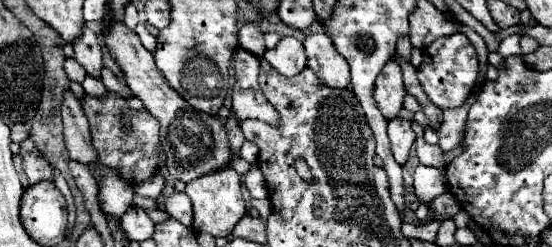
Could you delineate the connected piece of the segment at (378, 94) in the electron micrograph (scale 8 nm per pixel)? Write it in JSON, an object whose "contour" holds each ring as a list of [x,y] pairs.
{"contour":[[[388,61],[384,65],[384,71],[380,71],[374,83],[374,99],[386,121],[392,121],[394,117],[398,117],[404,95],[406,95],[406,89],[402,83],[402,69],[398,63]]]}

